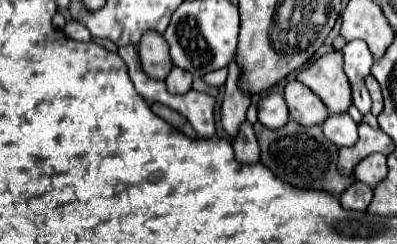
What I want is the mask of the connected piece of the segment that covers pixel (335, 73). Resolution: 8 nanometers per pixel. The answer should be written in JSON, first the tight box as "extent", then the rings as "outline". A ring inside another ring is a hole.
{"extent":[296,50,352,114],"outline":[[[338,50],[320,56],[312,66],[300,70],[296,80],[306,84],[332,114],[346,112],[352,104],[350,82],[342,70],[342,52]]]}

